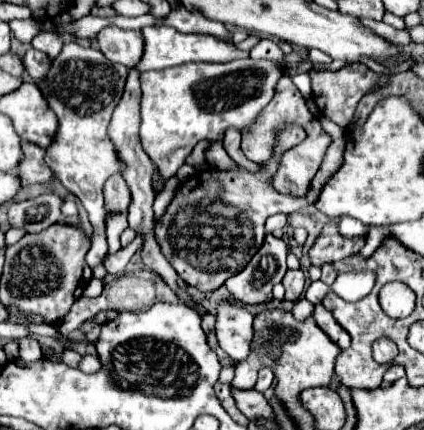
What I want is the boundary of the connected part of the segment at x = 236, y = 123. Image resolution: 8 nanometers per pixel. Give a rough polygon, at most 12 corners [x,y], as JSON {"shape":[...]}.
{"shape":[[285,61],[141,73],[141,141],[163,181],[203,139],[253,125]]}

